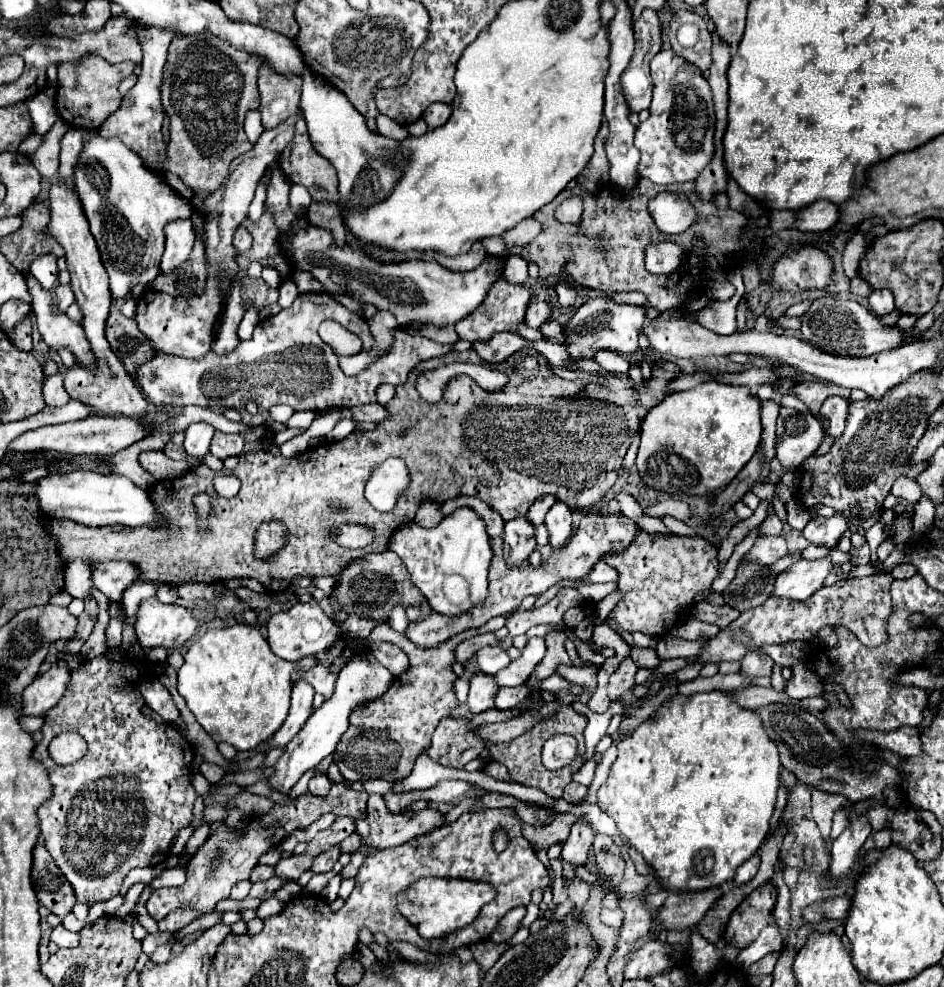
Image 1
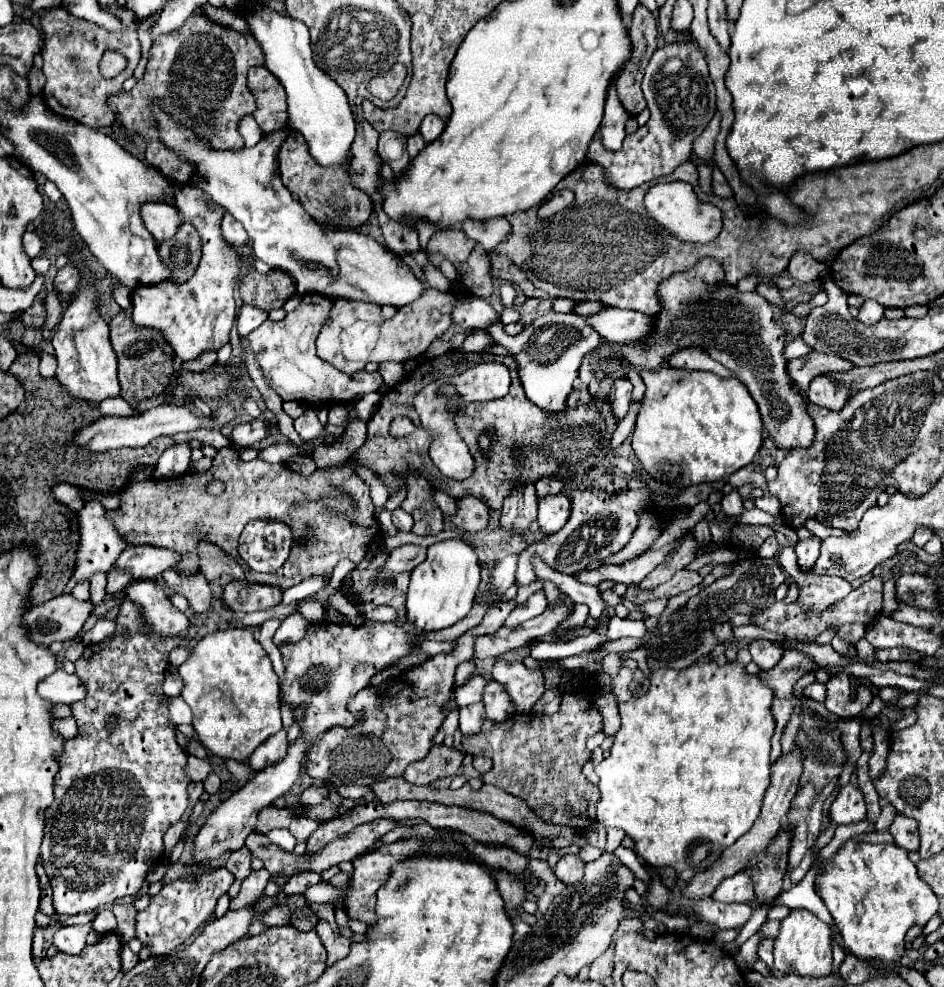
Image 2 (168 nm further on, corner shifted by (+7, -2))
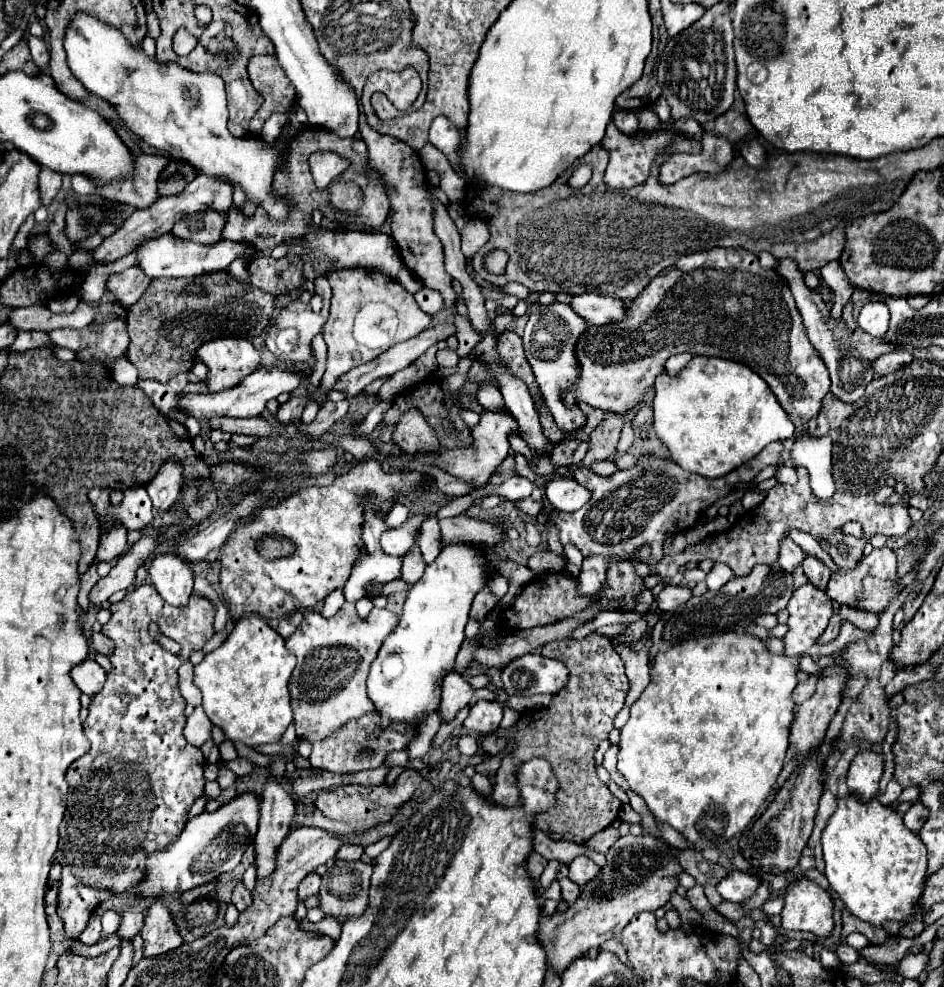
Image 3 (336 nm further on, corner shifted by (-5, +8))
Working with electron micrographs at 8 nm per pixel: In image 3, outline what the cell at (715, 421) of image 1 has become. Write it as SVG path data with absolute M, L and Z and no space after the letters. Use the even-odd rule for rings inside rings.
M695 356L675 378L667 376L665 372L657 376L655 380L655 432L659 440L667 446L671 458L695 474L701 474L705 478L721 478L735 470L737 466L753 460L769 442L775 440L789 440L795 434L795 424L789 420L787 412L781 410L777 398L771 394L771 388L755 374L751 368L721 360L719 357ZM706 366L715 367L713 374L707 374Z

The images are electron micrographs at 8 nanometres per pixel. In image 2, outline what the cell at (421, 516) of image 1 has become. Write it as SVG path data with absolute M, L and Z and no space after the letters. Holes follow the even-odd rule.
M407 472L405 482L409 494L407 500L401 504L401 508L415 520L411 532L419 536L439 534L443 530L443 512L439 510L439 506L431 496L433 486L423 476L417 476L413 472Z

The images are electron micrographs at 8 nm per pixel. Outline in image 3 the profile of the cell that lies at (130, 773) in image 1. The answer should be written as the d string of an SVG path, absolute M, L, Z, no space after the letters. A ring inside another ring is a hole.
M143 584L129 592L121 602L111 604L111 620L103 626L103 632L115 642L115 652L109 656L113 668L107 674L107 682L89 704L89 716L83 722L83 732L91 742L91 750L75 760L67 770L67 782L71 786L67 798L67 812L61 822L61 840L55 852L55 860L61 864L61 884L57 896L57 914L63 920L65 938L77 940L87 928L89 918L101 902L115 894L127 892L143 876L143 858L151 850L163 848L175 840L191 804L203 794L203 766L205 758L199 748L191 746L185 736L185 700L177 688L177 668L189 660L191 652L201 650L203 644L215 634L213 616L215 606L201 594L193 594L187 606L175 608L163 598L151 584ZM155 622L159 632L175 642L181 642L181 656L167 652L157 640L149 636L149 624Z

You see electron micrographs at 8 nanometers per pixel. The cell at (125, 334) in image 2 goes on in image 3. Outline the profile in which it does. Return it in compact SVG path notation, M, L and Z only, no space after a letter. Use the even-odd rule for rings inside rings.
M209 272L195 278L155 278L151 280L149 288L139 298L139 302L127 310L127 330L131 340L127 358L139 370L139 378L169 382L175 374L191 370L197 348L209 340L221 336L237 336L247 340L259 338L271 322L273 308L275 308L275 298L271 298L271 294L263 294L263 290L257 290L251 284L243 286L243 282L235 282L235 278L231 278L229 272ZM191 284L201 286L203 294L189 292L187 288Z

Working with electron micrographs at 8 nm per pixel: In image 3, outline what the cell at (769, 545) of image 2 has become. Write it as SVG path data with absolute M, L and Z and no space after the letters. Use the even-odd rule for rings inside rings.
M785 538L781 542L781 552L779 552L779 566L787 572L793 572L797 566L801 566L803 558L807 554L791 540L791 538Z

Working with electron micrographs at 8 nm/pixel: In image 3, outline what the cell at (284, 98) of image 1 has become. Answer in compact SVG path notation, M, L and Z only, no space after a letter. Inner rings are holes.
M253 56L249 62L249 78L253 88L265 98L263 106L257 110L257 114L251 120L251 132L261 134L263 122L279 112L289 114L293 102L295 102L295 86L291 86L291 80L283 74L283 68L279 66L279 60L273 56Z

